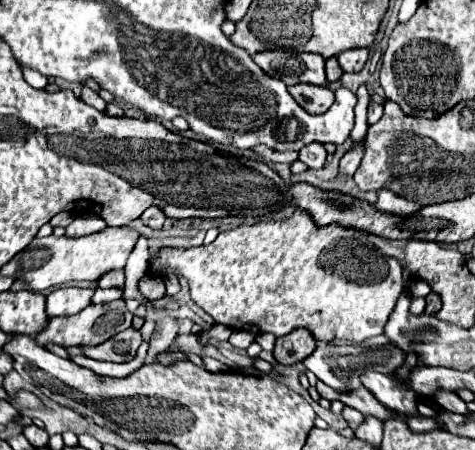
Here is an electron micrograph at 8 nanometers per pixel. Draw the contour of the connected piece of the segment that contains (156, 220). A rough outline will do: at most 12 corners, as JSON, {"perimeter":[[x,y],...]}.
{"perimeter":[[156,206],[140,216],[146,226],[162,228],[164,216]]}

